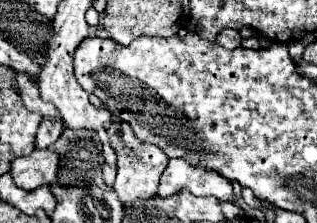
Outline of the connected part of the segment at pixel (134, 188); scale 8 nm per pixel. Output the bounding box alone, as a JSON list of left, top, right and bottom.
[108,123,168,203]

